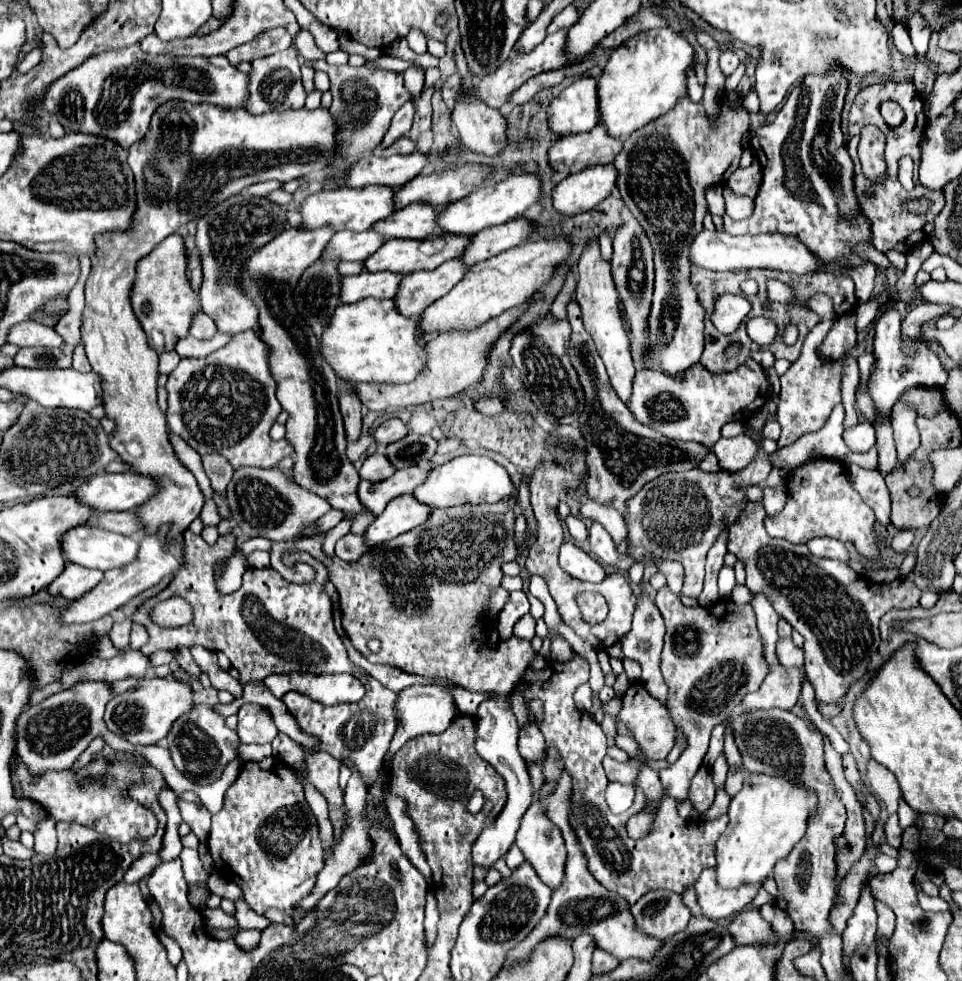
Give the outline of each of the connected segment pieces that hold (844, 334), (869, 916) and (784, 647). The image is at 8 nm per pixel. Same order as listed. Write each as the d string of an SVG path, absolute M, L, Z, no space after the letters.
M852 311L834 321L832 329L818 347L818 353L824 359L838 359L854 347L856 347L856 313Z
M864 887L862 897L854 909L854 915L848 919L848 927L842 933L844 939L844 957L856 951L858 945L872 945L876 935L876 911L874 897L870 887Z
M780 639L778 645L776 645L776 651L778 651L778 659L780 659L782 665L786 665L786 667L802 667L804 653L802 653L802 649L794 647L792 639Z

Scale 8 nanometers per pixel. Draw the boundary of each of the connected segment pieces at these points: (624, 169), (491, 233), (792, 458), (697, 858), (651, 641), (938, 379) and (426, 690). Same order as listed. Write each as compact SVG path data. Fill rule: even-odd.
M680 99L680 103L676 103L672 111L660 115L660 119L654 119L652 123L648 123L648 127L640 127L640 131L634 131L628 139L624 139L622 151L614 159L614 167L618 171L616 187L620 191L620 197L644 227L654 247L656 285L648 317L648 355L644 361L646 369L676 375L684 373L688 367L700 361L700 355L704 351L704 309L700 307L696 291L690 283L692 265L688 259L688 249L692 245L692 239L704 229L702 219L708 207L704 191L710 185L724 185L732 175L732 169L740 165L742 133L748 129L750 113L742 101L722 101L720 115L712 125L702 101L692 103L690 99Z
M512 219L508 223L502 223L500 227L488 227L472 237L472 241L464 249L464 257L460 257L460 261L464 261L468 267L472 267L506 249L520 245L522 241L526 241L530 237L532 237L532 225L524 219Z
M838 405L832 411L828 425L824 429L820 429L818 433L808 433L788 447L776 449L776 457L782 459L790 471L804 465L814 455L836 457L842 463L858 463L858 465L860 465L860 461L876 461L874 449L868 453L852 453L846 447L846 443L842 439L842 429L844 429L842 423L844 423L844 407Z
M576 655L568 663L550 661L544 671L524 671L522 675L522 679L530 681L528 689L524 691L526 701L542 699L544 703L544 721L538 727L544 733L548 747L558 747L564 759L564 769L568 769L572 775L570 821L588 857L588 869L598 883L602 883L608 891L624 897L628 905L636 903L642 895L656 889L684 893L684 889L694 887L704 869L716 865L714 847L728 825L728 817L722 815L718 821L702 821L700 825L696 821L684 821L676 813L674 799L664 797L654 811L654 827L650 829L650 833L638 841L630 839L626 833L626 823L630 817L644 809L646 798L641 789L635 787L633 805L622 815L614 815L604 801L604 789L608 785L608 779L602 767L602 759L606 757L608 739L602 727L592 719L592 715L586 711L578 711L572 699L578 685L588 683L588 677L588 661L580 655Z
M642 593L638 597L638 603L636 603L632 629L622 639L622 653L624 653L625 658L636 659L642 665L642 669L644 669L644 685L656 699L662 701L662 705L666 705L666 701L668 701L668 685L664 685L662 673L660 673L660 653L662 653L664 633L666 633L664 619L662 619L658 607L654 605L654 601L646 593Z
M886 307L886 311L882 313L882 317L876 321L876 337L874 337L874 367L870 371L870 383L868 383L868 393L874 401L876 407L876 423L884 421L890 415L892 405L896 403L896 399L900 397L900 393L910 387L910 385L924 385L924 387L942 387L946 383L946 369L942 367L940 359L930 351L930 347L926 345L926 341L918 343L918 351L914 359L906 359L900 351L900 323L902 317L898 315L898 311L894 311L892 307Z
M446 681L444 685L420 685L420 683L414 683L406 689L402 689L398 693L398 699L396 699L396 721L398 721L398 727L396 727L396 733L392 737L392 743L390 743L390 749L386 753L386 759L390 761L394 757L394 753L408 741L408 739L414 739L418 735L424 735L428 733L428 727L430 727L430 733L442 733L448 729L450 721L454 719L456 715L456 701L450 693L452 687L456 687L458 683L454 681Z

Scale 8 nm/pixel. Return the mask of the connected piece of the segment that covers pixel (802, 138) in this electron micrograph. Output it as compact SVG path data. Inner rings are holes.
M832 71L826 77L804 77L792 89L782 111L770 125L750 129L750 147L764 171L762 185L750 219L734 221L724 215L726 233L794 235L824 261L848 259L856 267L864 263L852 253L852 245L870 241L870 225L868 219L858 213L858 201L852 187L854 165L840 131L840 113L848 89L846 75L846 71Z

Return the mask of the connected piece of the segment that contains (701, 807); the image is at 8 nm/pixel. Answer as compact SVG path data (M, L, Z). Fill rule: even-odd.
M700 767L698 773L694 775L692 787L690 787L690 801L692 801L692 805L694 805L700 813L704 813L704 811L712 805L714 793L716 793L716 787L714 787L710 769L708 769L708 767Z

